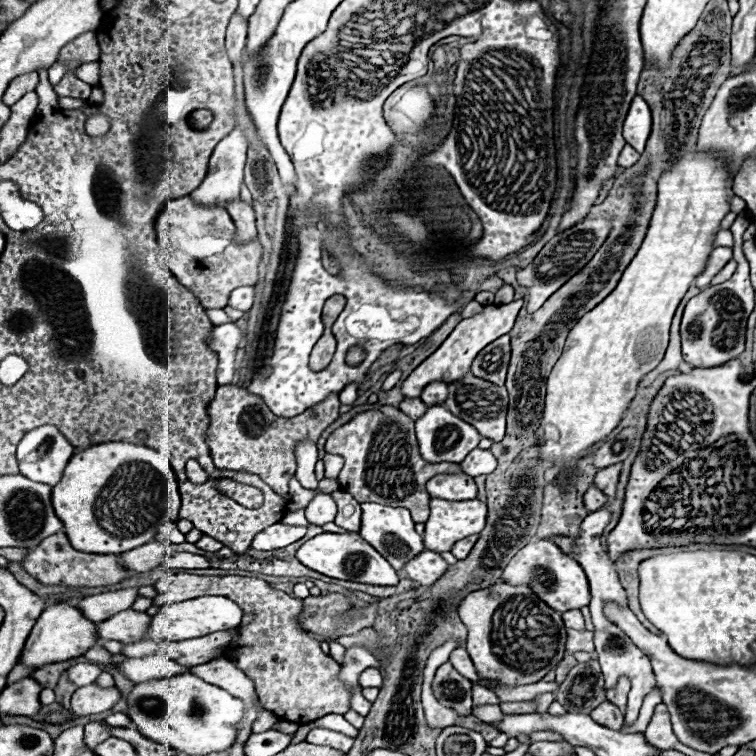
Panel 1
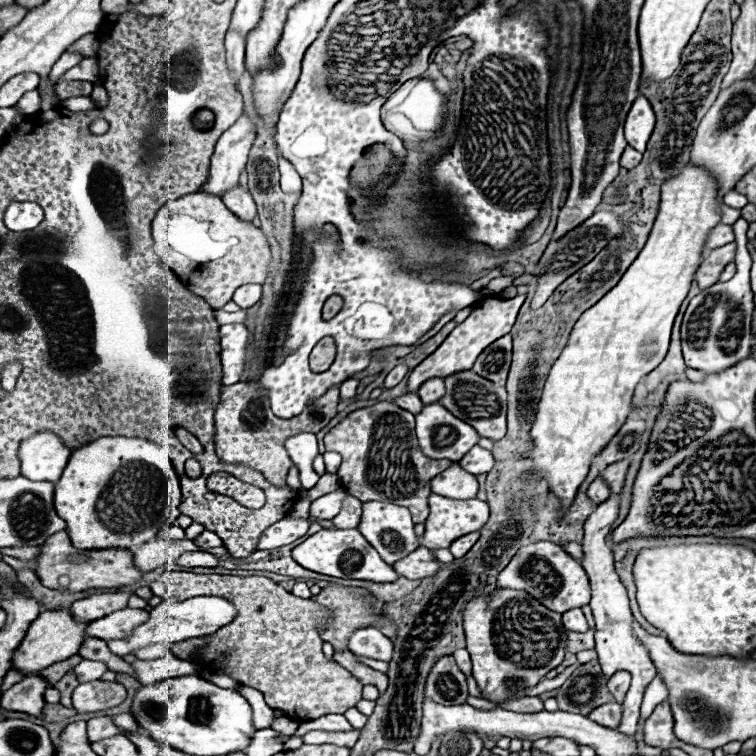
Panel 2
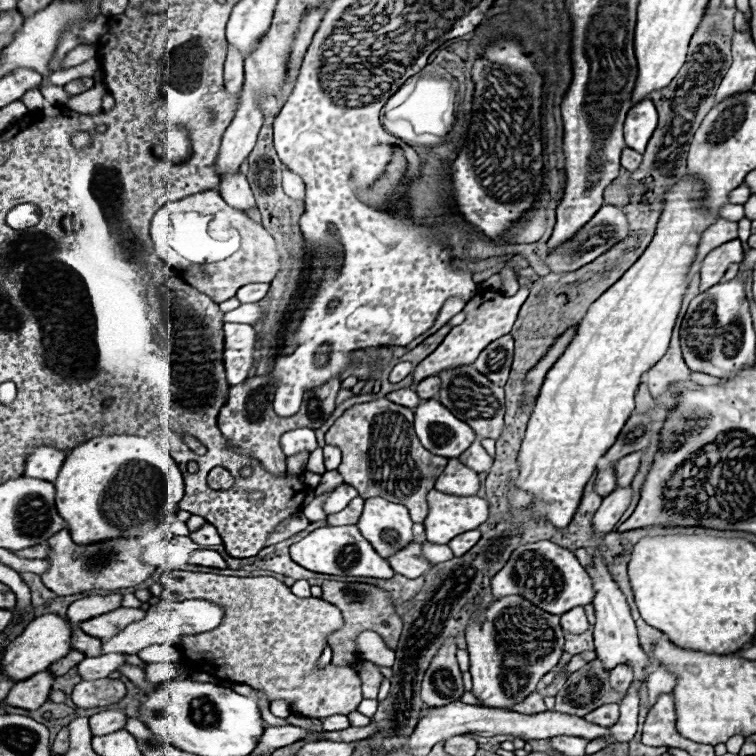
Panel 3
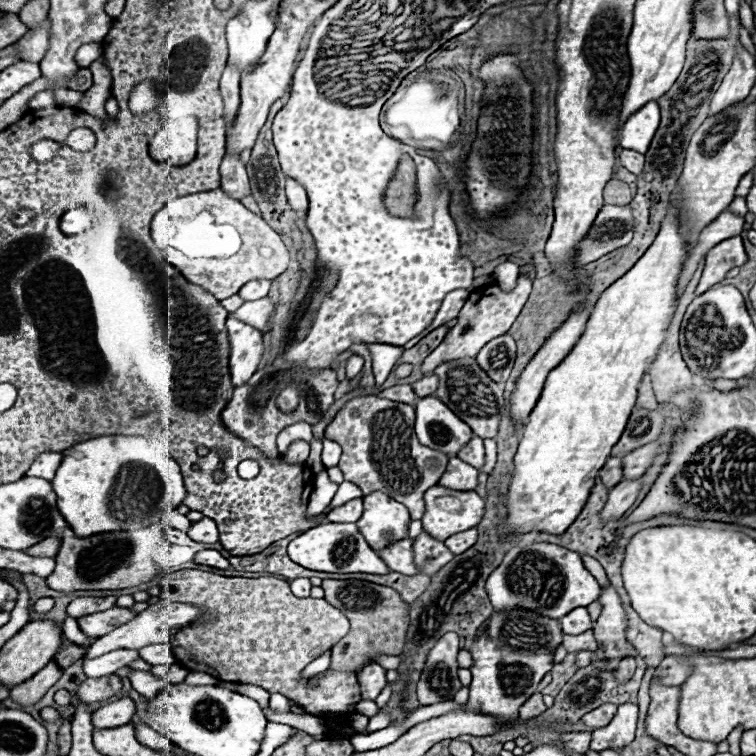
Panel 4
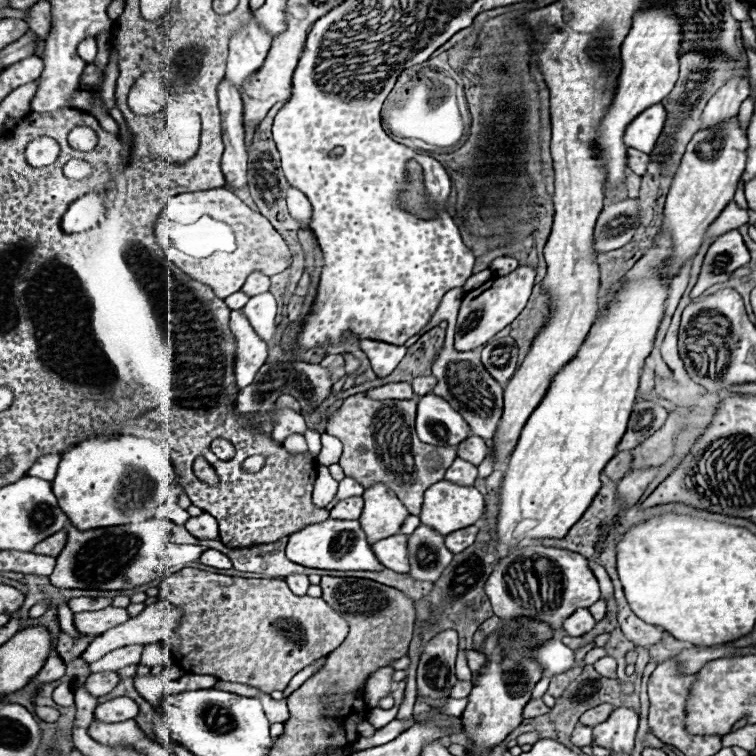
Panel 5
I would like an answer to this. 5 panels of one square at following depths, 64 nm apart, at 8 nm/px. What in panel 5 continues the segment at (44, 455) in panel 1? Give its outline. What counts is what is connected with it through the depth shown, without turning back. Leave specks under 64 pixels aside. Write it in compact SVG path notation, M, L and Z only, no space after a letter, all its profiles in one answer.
M48 454L48 456L42 456L34 462L34 466L28 470L28 476L36 476L36 478L42 478L42 480L48 480L52 482L54 480L54 474L58 470L60 462L60 454Z

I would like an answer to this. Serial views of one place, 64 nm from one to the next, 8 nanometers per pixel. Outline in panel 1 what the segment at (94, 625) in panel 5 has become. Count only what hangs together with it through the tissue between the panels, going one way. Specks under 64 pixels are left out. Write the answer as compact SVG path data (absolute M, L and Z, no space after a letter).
M122 610L104 622L96 624L96 636L100 640L120 640L124 644L138 642L150 624L150 616L138 610Z

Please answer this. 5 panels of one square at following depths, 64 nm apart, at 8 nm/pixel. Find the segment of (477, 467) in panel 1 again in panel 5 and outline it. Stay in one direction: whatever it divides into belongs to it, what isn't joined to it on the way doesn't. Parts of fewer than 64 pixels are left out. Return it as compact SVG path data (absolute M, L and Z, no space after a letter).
M474 434L458 444L458 456L476 464L476 466L486 458L486 452L488 452L486 442L480 436L474 436Z

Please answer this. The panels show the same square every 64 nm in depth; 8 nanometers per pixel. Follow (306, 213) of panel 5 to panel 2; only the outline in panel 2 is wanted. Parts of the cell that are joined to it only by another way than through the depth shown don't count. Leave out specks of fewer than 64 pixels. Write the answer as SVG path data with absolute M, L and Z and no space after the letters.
M280 156L280 158L278 158L278 166L280 166L280 174L282 174L282 176L280 176L282 190L288 192L288 194L300 194L300 190L302 190L302 180L300 180L298 172L292 168L292 164Z

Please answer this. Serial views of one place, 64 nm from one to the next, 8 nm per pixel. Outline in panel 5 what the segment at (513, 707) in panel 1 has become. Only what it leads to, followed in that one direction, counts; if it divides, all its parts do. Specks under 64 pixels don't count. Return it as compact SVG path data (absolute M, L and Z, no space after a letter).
M530 700L524 708L524 718L536 718L536 716L542 716L542 714L548 714L548 706L542 702L542 700Z

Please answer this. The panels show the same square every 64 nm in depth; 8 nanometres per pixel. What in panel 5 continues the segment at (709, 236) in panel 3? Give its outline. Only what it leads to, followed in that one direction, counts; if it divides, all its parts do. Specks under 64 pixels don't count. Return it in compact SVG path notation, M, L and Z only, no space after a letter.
M734 200L720 212L720 216L712 222L712 226L708 228L708 236L712 240L716 240L720 234L728 232L728 230L736 230L742 224L748 222L748 210L740 208Z

